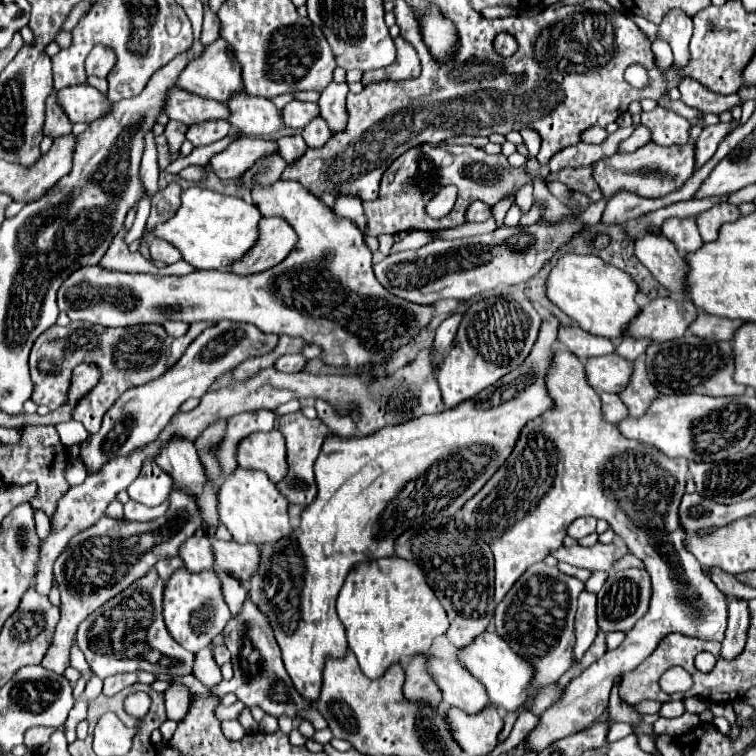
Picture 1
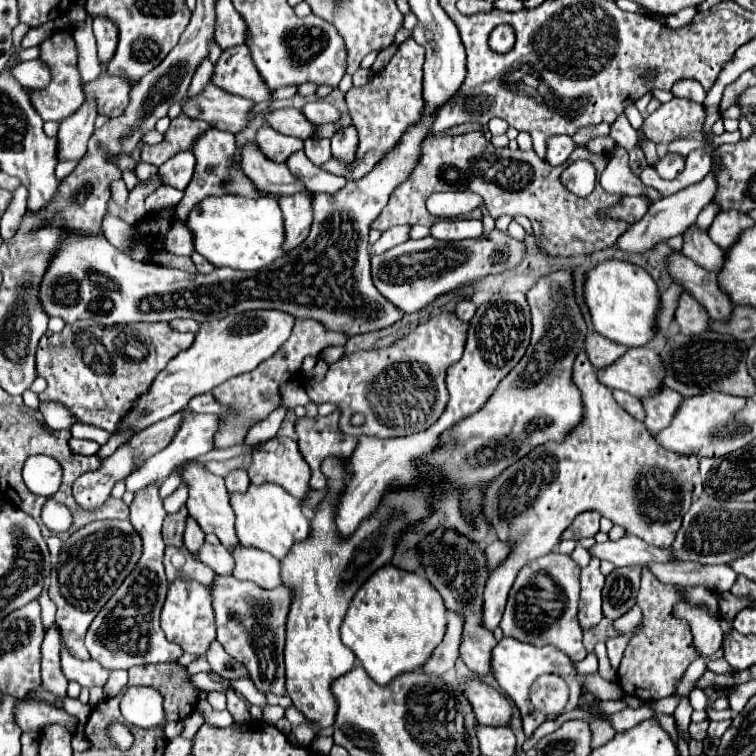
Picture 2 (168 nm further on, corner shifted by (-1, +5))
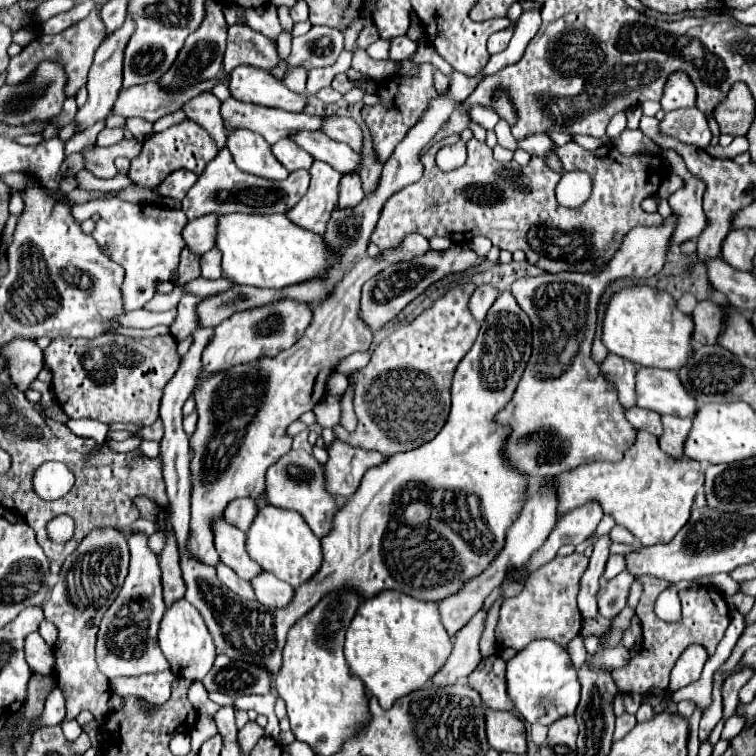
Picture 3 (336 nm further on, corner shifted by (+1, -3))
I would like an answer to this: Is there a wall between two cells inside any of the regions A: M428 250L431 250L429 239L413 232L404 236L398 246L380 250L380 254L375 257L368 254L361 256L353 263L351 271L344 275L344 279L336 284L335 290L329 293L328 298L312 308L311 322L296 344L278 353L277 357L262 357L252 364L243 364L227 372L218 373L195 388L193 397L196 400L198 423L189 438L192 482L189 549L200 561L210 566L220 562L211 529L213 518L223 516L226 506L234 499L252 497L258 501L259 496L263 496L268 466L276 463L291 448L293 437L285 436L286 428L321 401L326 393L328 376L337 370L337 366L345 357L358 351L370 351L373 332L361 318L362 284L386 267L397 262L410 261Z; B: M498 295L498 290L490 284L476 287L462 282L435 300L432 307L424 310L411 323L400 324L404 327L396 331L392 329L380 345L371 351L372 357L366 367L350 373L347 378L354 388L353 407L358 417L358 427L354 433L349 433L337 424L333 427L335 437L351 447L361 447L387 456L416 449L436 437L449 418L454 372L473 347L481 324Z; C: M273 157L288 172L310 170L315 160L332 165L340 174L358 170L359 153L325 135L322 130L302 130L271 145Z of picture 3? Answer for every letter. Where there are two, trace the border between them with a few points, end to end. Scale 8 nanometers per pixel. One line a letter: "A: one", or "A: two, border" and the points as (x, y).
A: one
B: two, border (476, 287), (469, 296), (467, 308), (468, 312), (480, 324)
C: two, border (289, 138), (302, 149), (315, 159)

